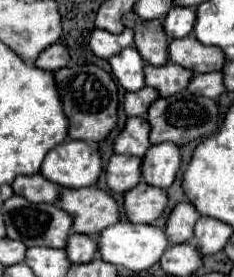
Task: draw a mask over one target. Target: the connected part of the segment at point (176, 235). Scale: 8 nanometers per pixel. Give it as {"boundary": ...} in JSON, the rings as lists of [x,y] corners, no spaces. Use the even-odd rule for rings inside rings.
{"boundary":[[[182,202],[182,204],[174,206],[168,220],[166,220],[166,226],[164,226],[164,232],[168,234],[168,240],[172,244],[190,242],[192,234],[194,234],[192,230],[194,230],[194,224],[196,224],[198,218],[200,218],[200,214],[196,214],[192,204]]]}

